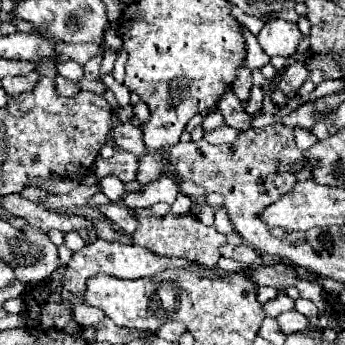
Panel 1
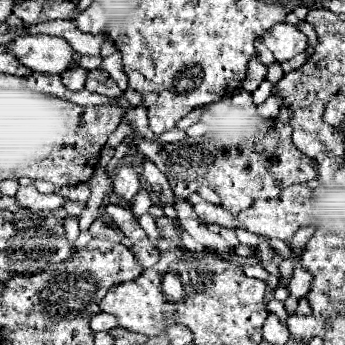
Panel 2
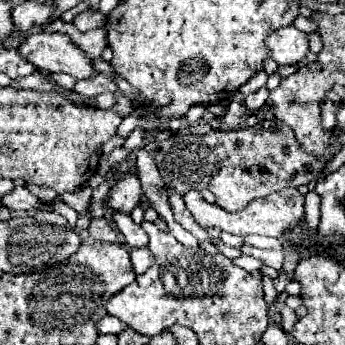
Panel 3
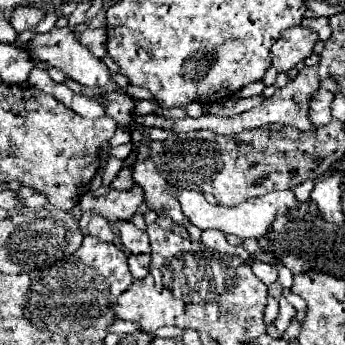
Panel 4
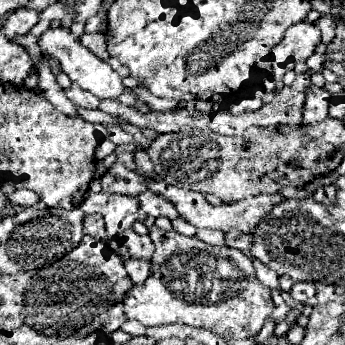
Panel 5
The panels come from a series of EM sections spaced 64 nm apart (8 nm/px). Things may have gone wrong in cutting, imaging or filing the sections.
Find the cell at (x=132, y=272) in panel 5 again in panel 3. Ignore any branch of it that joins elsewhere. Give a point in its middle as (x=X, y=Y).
(x=142, y=260)

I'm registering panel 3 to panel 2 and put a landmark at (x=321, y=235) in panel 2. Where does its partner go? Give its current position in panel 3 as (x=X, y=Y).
(x=321, y=235)

